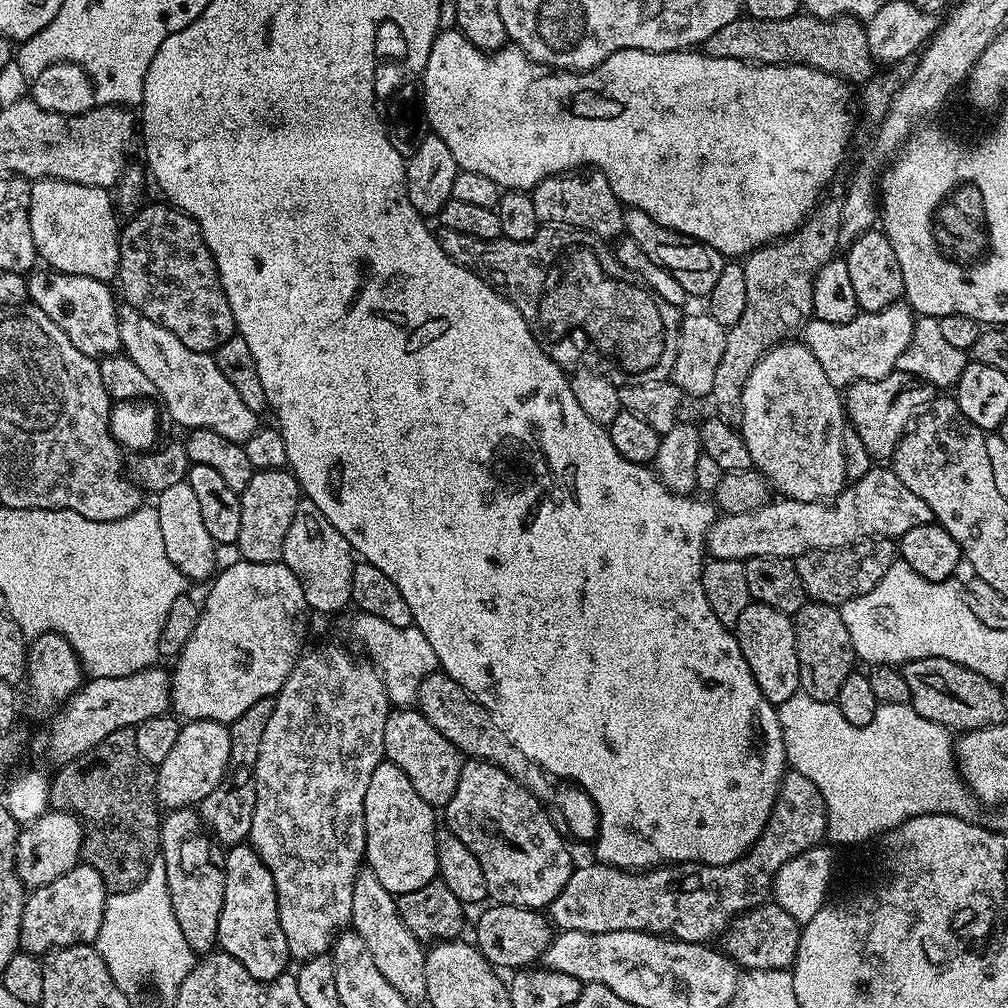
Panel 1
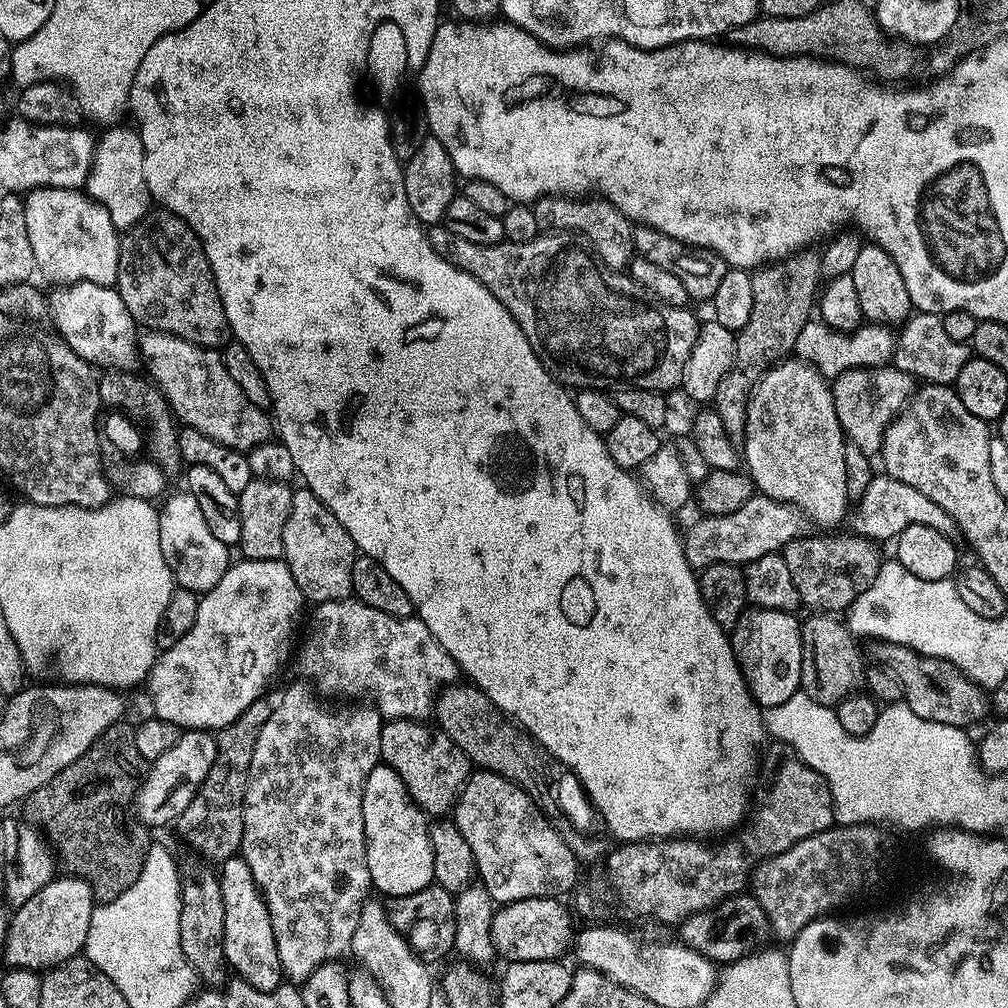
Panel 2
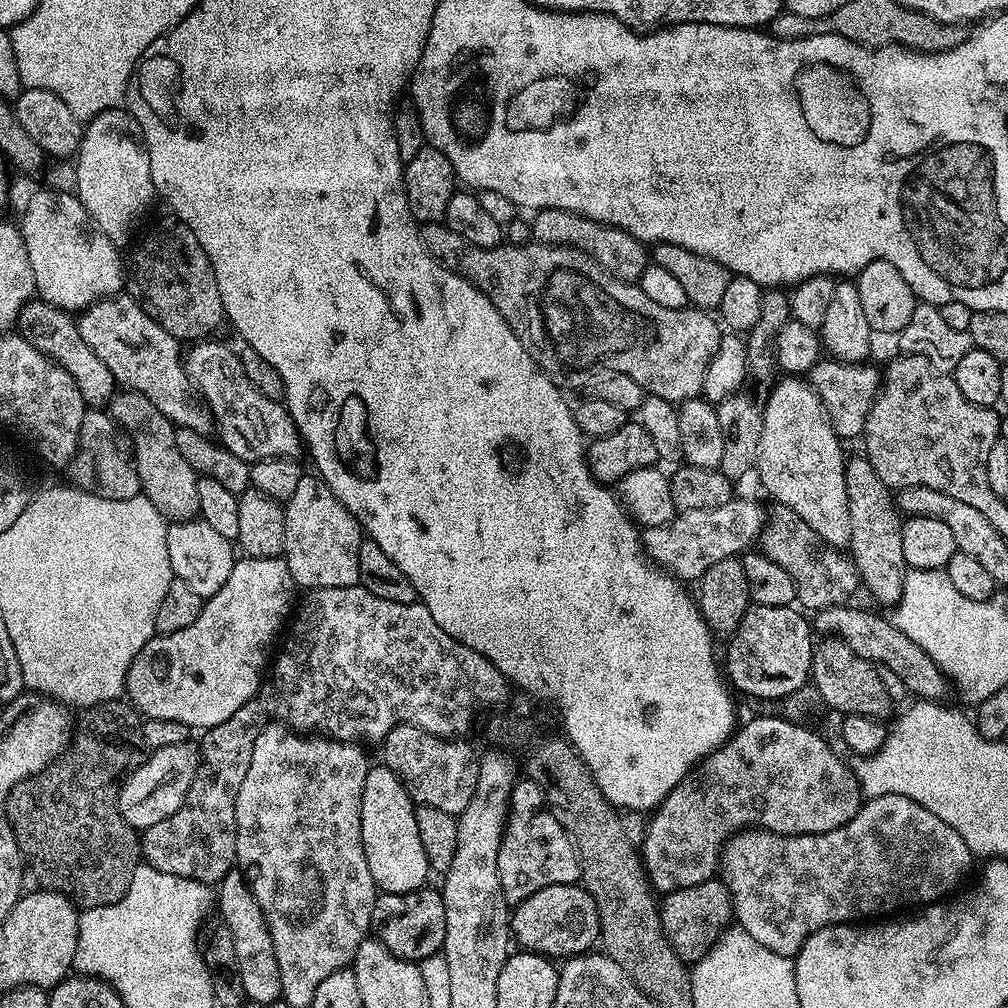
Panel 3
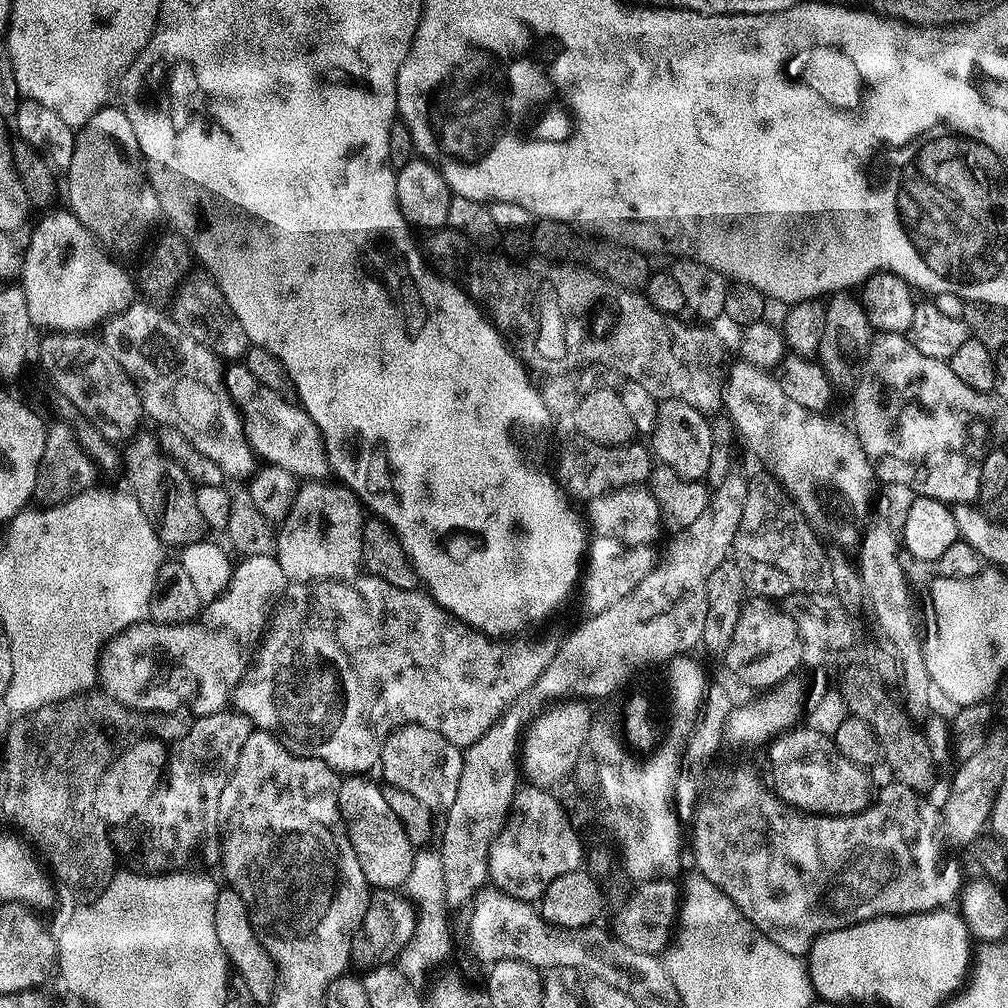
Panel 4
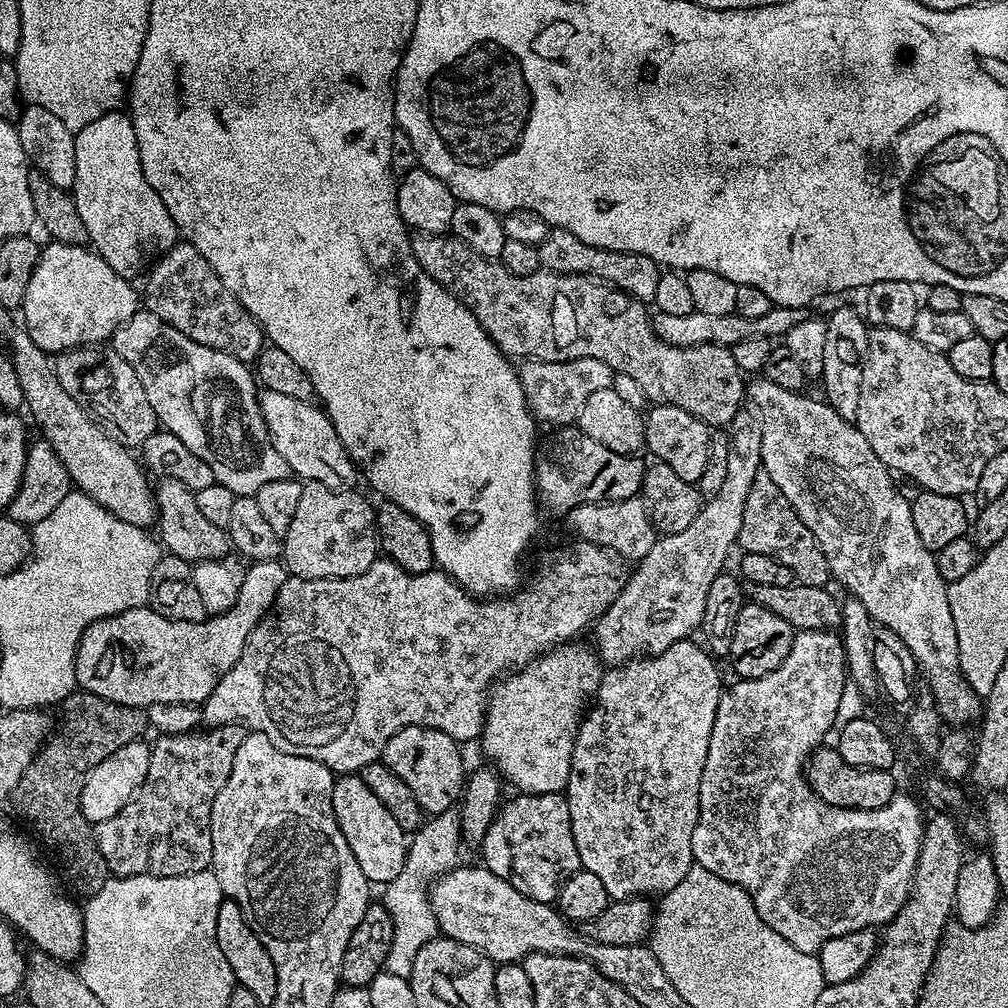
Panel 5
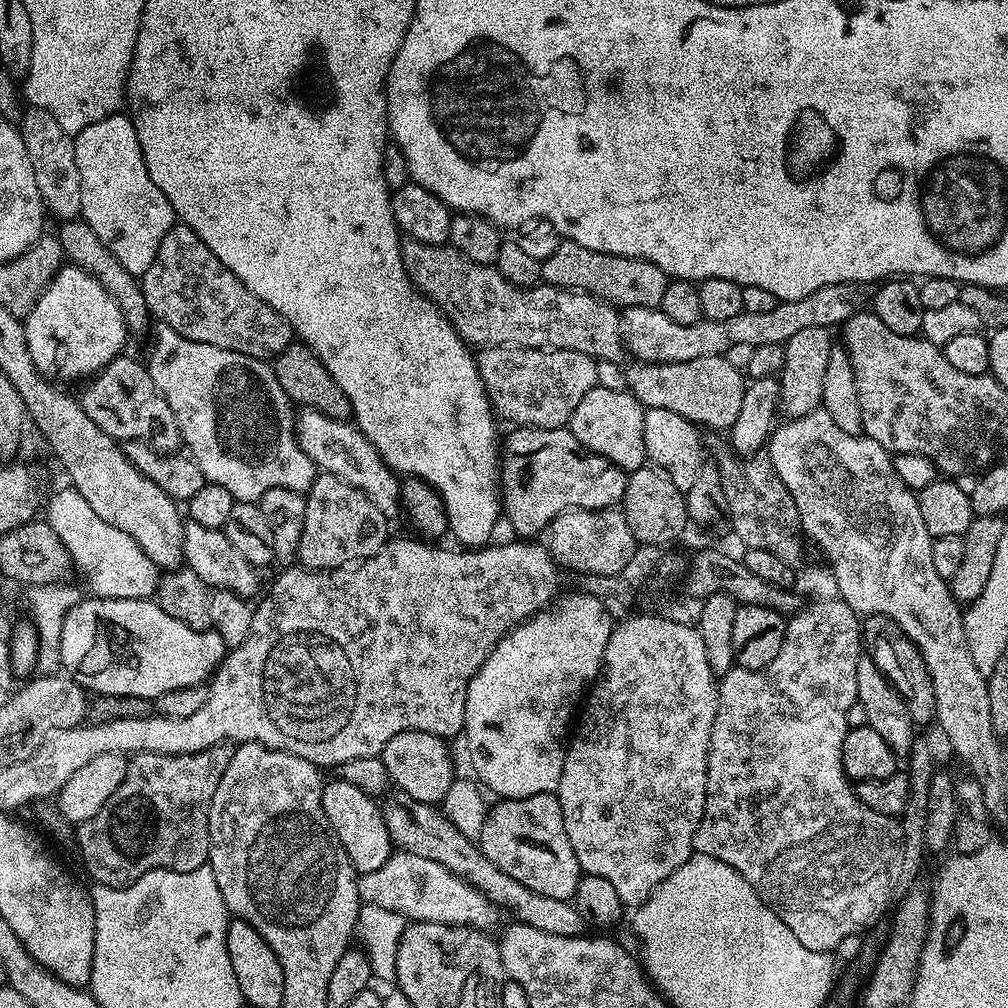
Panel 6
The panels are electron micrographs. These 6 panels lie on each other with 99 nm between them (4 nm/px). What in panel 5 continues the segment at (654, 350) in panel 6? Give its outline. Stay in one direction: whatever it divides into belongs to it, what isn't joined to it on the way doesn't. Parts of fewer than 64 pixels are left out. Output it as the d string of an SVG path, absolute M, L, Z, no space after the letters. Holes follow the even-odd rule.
M773 306L762 318L747 320L738 315L719 316L718 314L702 314L691 312L690 314L662 314L656 312L651 317L652 329L656 331L656 337L674 346L698 346L699 344L722 344L731 346L742 342L742 338L751 336L763 336L765 338L787 337L788 332L798 326L798 322L806 319L805 309L802 308L777 308Z

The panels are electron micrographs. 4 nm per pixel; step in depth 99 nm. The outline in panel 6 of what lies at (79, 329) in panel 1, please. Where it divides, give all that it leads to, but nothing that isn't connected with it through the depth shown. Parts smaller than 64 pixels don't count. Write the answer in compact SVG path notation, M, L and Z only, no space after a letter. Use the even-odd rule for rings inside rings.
M160 326L157 329L146 367L154 386L162 398L166 398L170 410L174 410L183 447L202 470L205 481L230 490L237 502L259 502L266 490L275 488L307 493L317 478L318 469L300 445L300 437L296 435L297 413L286 390L278 386L275 367L269 361L238 354L234 350L194 342L173 328Z

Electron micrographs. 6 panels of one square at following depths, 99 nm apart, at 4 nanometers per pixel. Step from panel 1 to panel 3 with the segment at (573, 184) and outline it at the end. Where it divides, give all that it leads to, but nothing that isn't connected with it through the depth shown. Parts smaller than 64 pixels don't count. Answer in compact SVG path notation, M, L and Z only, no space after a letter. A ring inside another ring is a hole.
M542 208L531 217L532 240L538 244L561 244L567 248L582 250L594 262L608 271L614 278L629 282L639 282L642 274L648 269L650 252L640 241L635 240L626 230L615 228L609 224L599 224L585 216L574 214L570 210Z

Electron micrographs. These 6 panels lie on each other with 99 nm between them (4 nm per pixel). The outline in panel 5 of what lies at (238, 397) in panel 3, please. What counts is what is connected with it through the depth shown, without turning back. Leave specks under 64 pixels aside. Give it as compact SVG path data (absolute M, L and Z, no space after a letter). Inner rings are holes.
M267 390L259 393L262 418L268 427L268 439L286 458L289 473L295 474L301 481L317 480L334 488L334 472L328 468L328 460L322 450L322 432L330 426L322 428L320 424L332 424L323 407L307 400L286 398L286 394L278 394ZM316 407L316 408L315 408ZM297 472L297 473L296 473Z

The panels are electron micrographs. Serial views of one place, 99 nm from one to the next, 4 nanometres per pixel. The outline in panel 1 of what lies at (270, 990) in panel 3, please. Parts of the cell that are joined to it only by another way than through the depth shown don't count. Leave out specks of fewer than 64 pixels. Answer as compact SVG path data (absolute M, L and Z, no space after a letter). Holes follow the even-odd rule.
M251 843L233 844L227 849L224 858L224 873L226 874L226 894L222 898L222 914L218 918L218 934L216 939L219 947L229 952L256 980L273 980L285 975L287 964L290 964L286 934L282 934L282 922L278 918L278 902L274 890L274 878L270 870L258 858Z

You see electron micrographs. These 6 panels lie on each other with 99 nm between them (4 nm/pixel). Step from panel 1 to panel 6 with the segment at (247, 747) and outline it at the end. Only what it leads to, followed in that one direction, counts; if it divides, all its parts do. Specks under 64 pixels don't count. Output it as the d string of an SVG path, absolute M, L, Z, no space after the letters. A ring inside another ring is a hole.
M227 743L216 744L201 752L163 756L149 752L137 752L128 761L126 778L122 778L122 786L114 790L114 794L94 814L94 818L83 820L75 825L76 848L80 851L80 860L88 871L92 882L111 888L124 888L132 884L142 874L153 872L159 868L175 872L189 872L205 867L210 850L210 826L208 811L214 798L214 790L218 790L218 782L222 774L226 774L226 766L230 766L233 749Z

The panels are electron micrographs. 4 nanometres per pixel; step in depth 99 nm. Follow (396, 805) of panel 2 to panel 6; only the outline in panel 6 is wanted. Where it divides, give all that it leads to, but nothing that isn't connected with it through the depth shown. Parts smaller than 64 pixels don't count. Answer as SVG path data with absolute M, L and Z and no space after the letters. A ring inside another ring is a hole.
M333 778L325 783L322 806L326 818L330 818L330 826L334 826L334 834L338 834L357 873L363 874L386 866L386 862L392 857L394 845L386 830L381 805L373 797L358 790L358 786L350 786L350 782Z

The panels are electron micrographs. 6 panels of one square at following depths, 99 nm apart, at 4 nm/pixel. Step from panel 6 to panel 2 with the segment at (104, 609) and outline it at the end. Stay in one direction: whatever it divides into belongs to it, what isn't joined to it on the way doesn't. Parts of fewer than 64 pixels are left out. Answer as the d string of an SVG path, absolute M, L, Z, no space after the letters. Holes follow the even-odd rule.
M238 560L229 563L223 578L199 597L198 618L178 642L163 649L152 663L146 689L152 699L155 719L174 722L182 730L219 730L250 706L250 702L265 695L264 687L280 668L280 663L292 648L292 635L296 632L296 619L300 607L306 604L294 574L287 564L279 560Z

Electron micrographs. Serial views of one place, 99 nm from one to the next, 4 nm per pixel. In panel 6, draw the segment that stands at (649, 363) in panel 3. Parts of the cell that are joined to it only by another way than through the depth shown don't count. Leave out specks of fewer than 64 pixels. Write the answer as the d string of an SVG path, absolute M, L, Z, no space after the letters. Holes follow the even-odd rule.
M407 238L401 239L400 249L404 255L404 265L408 271L408 276L412 280L412 285L430 302L434 302L444 312L444 317L451 322L456 328L456 332L466 342L471 342L476 346L489 345L512 345L514 347L542 348L542 349L560 349L562 351L576 350L581 351L595 358L596 360L614 360L617 362L623 361L623 356L626 356L624 347L624 339L620 333L620 312L607 304L604 300L599 300L597 296L591 296L588 292L578 292L571 288L555 288L546 283L539 283L534 288L519 288L510 282L506 282L506 278L502 278L502 274L491 264L475 264L470 262L470 258L466 258L466 254L462 254L451 244L427 244L426 242L418 242ZM724 355L694 358L690 362L673 364L632 362L632 365L627 365L626 375L627 391L635 396L643 408L682 414L682 418L704 430L731 429L734 418L738 418L738 409L742 407L742 394L746 387L745 373L730 366Z

